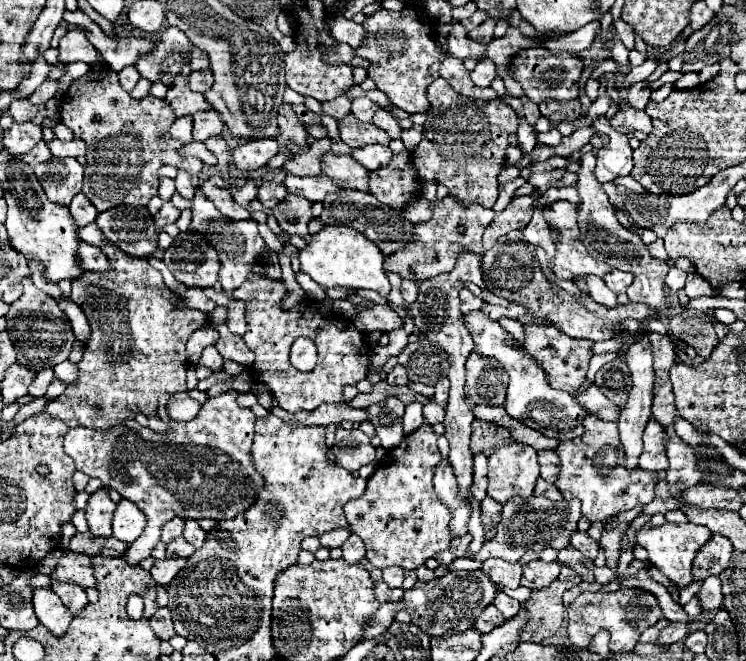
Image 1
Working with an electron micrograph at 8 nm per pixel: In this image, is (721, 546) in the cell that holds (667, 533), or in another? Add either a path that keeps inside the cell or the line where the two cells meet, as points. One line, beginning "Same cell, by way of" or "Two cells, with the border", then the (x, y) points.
Two cells, with the border (693, 581), (692, 572), (696, 556), (698, 555), (700, 548), (703, 548), (704, 544), (707, 544), (711, 540), (713, 533)

